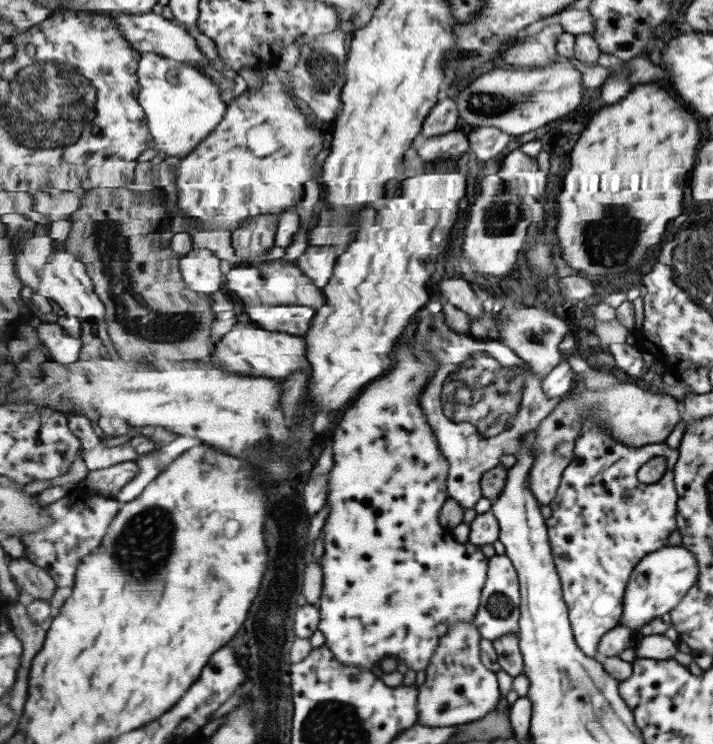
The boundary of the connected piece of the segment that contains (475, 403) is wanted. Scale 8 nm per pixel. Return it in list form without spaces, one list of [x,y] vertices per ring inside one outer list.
[[[442,311],[434,314],[422,313],[418,318],[421,318],[421,324],[415,336],[413,354],[421,362],[429,362],[429,356],[437,362],[437,370],[423,392],[423,412],[427,416],[429,426],[433,428],[441,452],[447,456],[451,464],[448,478],[450,497],[457,499],[465,509],[475,508],[475,504],[484,496],[483,475],[501,464],[501,456],[519,453],[523,437],[538,430],[543,419],[557,408],[561,398],[549,398],[543,391],[538,377],[527,368],[525,360],[519,358],[519,355],[500,340],[492,339],[485,342],[471,335],[459,334],[447,325],[446,316]]]

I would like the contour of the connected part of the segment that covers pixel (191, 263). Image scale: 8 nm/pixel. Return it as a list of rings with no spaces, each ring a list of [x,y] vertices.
[[[194,248],[182,256],[180,266],[183,278],[186,279],[191,290],[213,296],[217,290],[224,288],[226,279],[221,270],[221,259],[213,250]]]

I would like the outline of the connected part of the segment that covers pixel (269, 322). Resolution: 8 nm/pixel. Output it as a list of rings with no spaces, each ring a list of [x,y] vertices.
[[[259,305],[249,306],[249,308],[246,306],[246,312],[257,326],[263,326],[275,332],[289,332],[295,336],[305,336],[315,316],[313,308],[315,307]]]

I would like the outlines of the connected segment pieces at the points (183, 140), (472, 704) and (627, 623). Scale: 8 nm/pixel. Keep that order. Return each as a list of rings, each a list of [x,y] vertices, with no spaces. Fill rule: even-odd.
[[[144,52],[142,53],[142,60],[139,64],[138,70],[140,86],[142,86],[143,90],[140,93],[140,104],[142,104],[143,109],[146,111],[147,119],[150,120],[150,128],[151,133],[153,133],[153,137],[155,137],[155,144],[158,151],[158,155],[166,154],[167,157],[186,157],[189,153],[198,146],[201,141],[206,140],[207,137],[210,136],[216,129],[218,129],[218,125],[224,120],[226,117],[226,113],[228,110],[228,104],[225,104],[223,100],[221,100],[221,94],[219,94],[219,84],[215,84],[211,77],[206,75],[203,71],[199,71],[194,66],[186,64],[185,62],[179,62],[172,58],[167,58],[165,55],[155,53],[155,52]]]
[[[456,622],[439,642],[439,649],[431,657],[429,670],[419,690],[419,720],[423,725],[453,726],[469,724],[487,714],[509,710],[506,696],[500,689],[496,672],[487,668],[481,658],[482,638],[474,622]]]
[[[665,546],[663,550],[657,549],[646,554],[643,562],[639,562],[631,576],[630,584],[627,585],[625,609],[623,609],[620,625],[633,631],[636,639],[641,638],[639,632],[644,625],[647,625],[653,618],[660,618],[665,612],[669,613],[682,601],[682,598],[693,588],[697,572],[695,558],[683,546]]]

